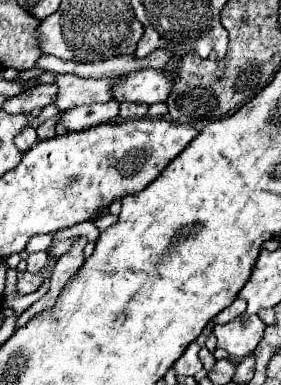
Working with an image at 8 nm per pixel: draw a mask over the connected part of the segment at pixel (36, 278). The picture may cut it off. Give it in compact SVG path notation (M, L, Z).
M18 273L18 283L16 283L16 291L20 295L28 295L32 291L36 291L42 285L44 273Z

